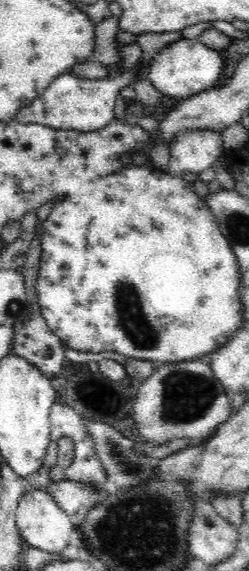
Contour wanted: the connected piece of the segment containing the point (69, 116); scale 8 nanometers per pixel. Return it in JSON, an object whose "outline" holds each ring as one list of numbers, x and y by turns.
{"outline":[[140,63,136,64,135,68,124,72,121,76,114,76,114,79,92,79,81,78,70,71,62,73,62,76,58,75,47,87,43,90,28,106,21,108,16,114,16,120,24,124,41,124,47,127,63,131,75,130,82,132,92,132,104,128,107,124,112,122,114,116,116,116,116,106,114,101,118,98,118,94,121,88,128,86,136,82,135,76,140,68]]}

